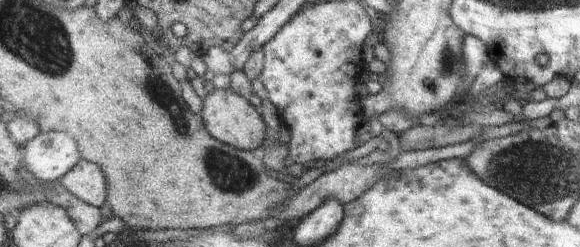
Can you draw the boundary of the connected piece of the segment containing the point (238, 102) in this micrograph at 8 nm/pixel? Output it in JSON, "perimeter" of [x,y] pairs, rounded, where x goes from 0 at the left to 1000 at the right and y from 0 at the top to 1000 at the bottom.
{"perimeter":[[[371,360],[348,409],[350,433],[345,474],[366,559],[419,611],[445,615],[459,587],[459,543],[464,522],[447,445],[421,393],[398,360]]]}

